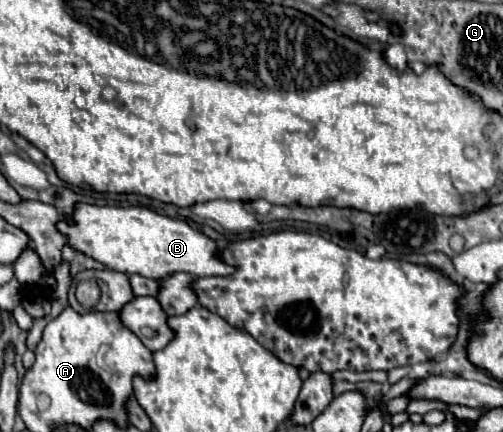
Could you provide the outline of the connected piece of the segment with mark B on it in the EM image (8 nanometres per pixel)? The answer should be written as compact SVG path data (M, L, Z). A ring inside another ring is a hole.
M77 203L73 213L65 215L57 223L57 231L67 237L67 243L95 261L103 263L107 269L121 273L137 273L143 277L159 279L167 273L189 273L193 277L209 275L231 275L233 269L223 265L215 253L219 251L215 241L203 233L191 229L181 219L171 219L143 207L109 207L109 205L89 205Z

